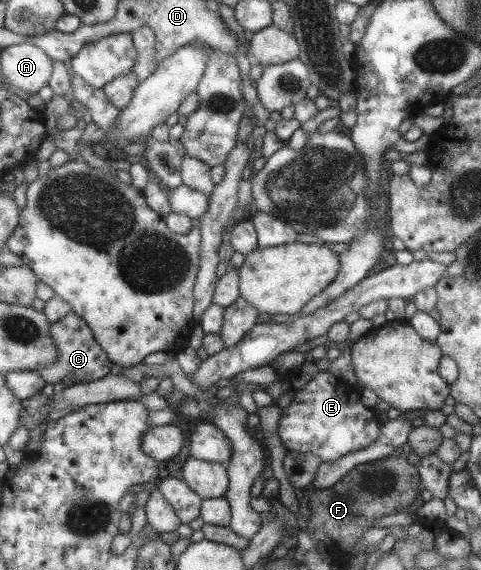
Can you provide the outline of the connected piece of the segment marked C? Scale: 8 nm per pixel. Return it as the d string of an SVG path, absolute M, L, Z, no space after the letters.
M68 313L60 321L51 323L50 338L54 340L54 348L58 352L58 357L49 365L34 367L34 371L40 375L42 380L48 384L62 384L63 387L76 384L78 382L92 381L102 378L114 369L114 364L106 356L106 352L94 340L94 336L89 326L74 313Z

